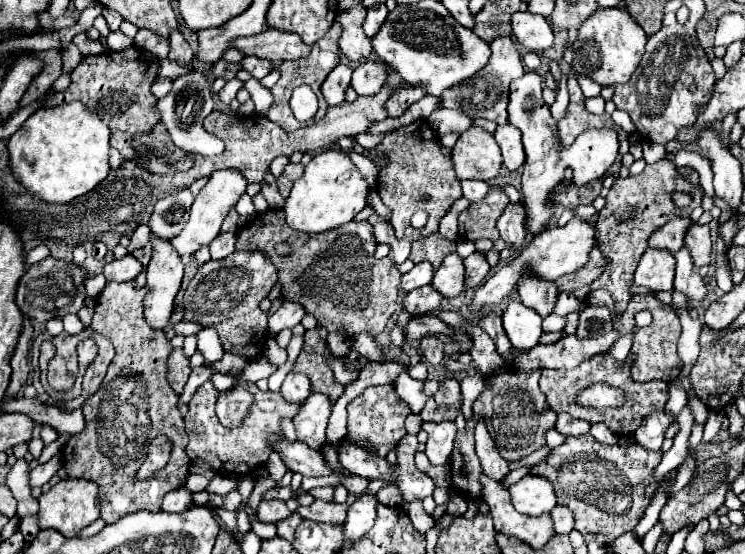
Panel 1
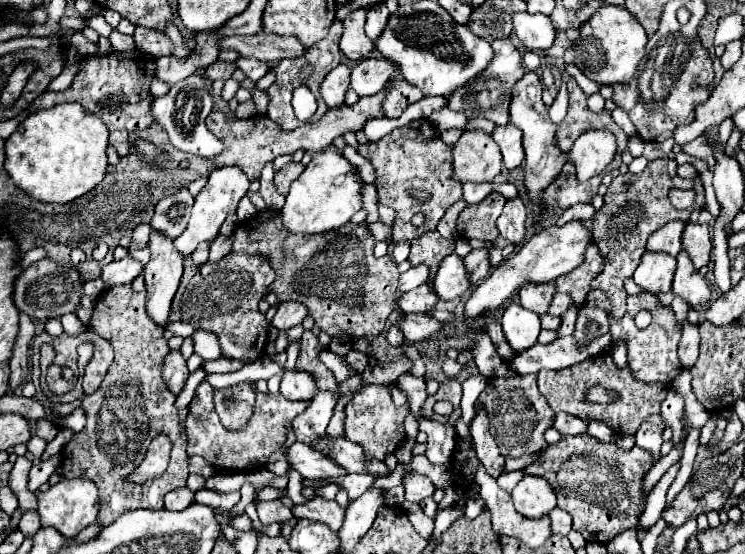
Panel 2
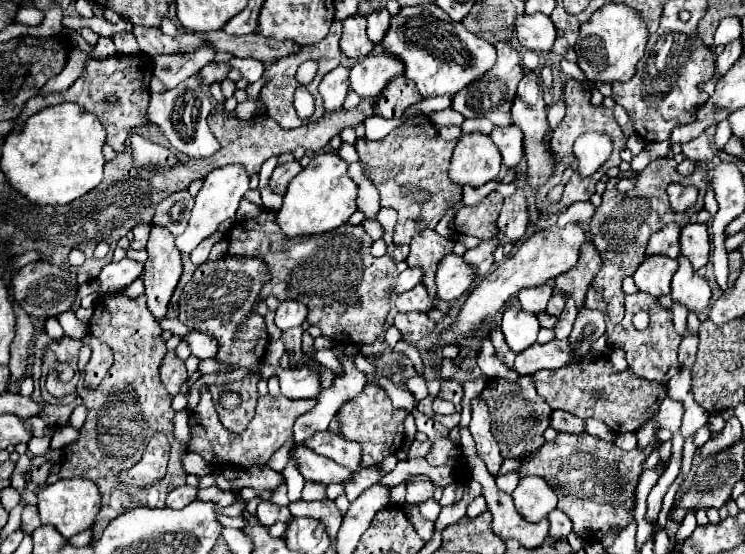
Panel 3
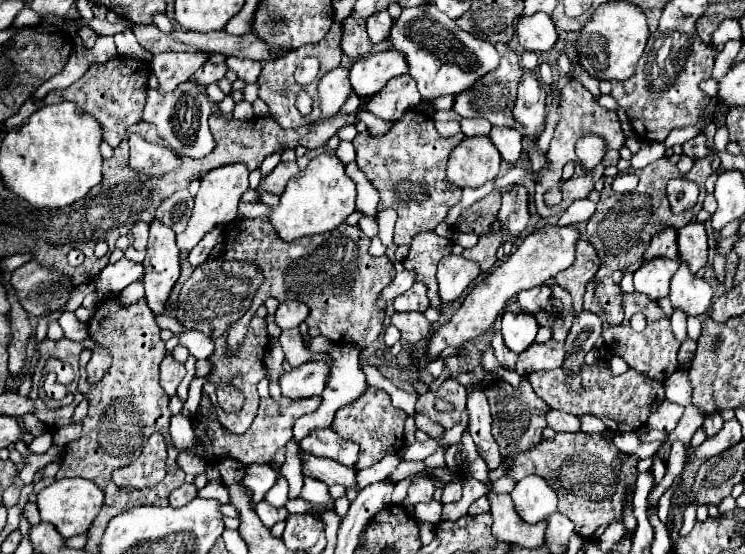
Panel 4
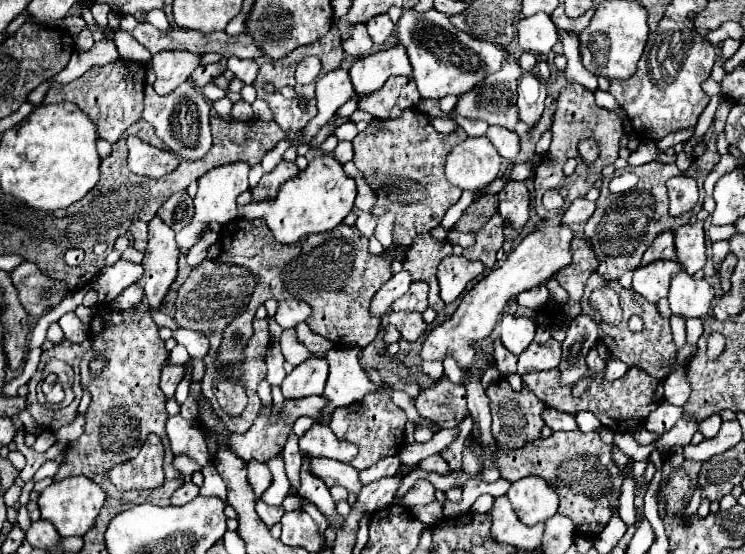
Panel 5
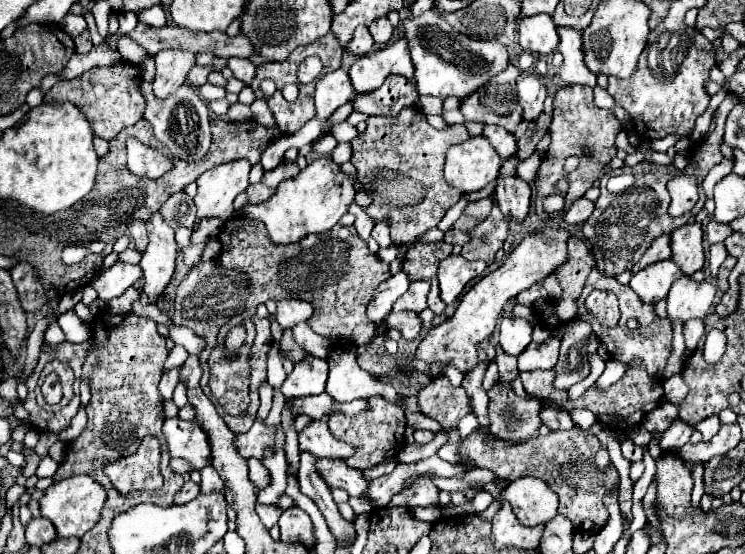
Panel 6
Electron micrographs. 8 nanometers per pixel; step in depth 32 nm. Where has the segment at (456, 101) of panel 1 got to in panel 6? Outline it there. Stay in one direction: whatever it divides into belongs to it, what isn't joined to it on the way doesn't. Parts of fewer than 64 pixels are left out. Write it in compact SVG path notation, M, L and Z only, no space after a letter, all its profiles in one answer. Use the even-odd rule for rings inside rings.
M508 64L500 76L492 76L492 82L484 84L480 92L472 92L468 100L462 100L460 112L466 120L498 124L508 128L508 132L516 132L516 126L522 122L520 104L516 100L516 78L520 76L520 68Z

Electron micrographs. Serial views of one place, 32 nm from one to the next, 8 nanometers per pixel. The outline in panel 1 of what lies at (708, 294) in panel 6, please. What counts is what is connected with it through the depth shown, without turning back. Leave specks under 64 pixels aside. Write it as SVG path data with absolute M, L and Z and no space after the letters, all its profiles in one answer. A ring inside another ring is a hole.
M682 246L678 252L674 252L676 258L676 280L674 288L684 292L690 300L704 300L706 296L706 286L702 282L702 276L698 274L698 268L692 262L692 256L686 246Z

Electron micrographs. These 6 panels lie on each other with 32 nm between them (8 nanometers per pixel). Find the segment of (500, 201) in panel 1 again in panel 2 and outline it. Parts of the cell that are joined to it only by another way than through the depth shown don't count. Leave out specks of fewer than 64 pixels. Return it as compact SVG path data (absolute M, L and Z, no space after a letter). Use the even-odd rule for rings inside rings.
M490 192L482 202L464 208L458 218L458 234L462 238L494 242L498 238L496 218L500 216L504 204L506 198L500 192Z

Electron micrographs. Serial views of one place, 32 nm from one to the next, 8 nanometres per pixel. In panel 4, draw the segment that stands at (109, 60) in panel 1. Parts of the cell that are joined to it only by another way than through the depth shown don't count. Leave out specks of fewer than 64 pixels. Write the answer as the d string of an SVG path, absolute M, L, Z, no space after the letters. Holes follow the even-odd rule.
M114 58L108 60L104 64L90 64L90 68L84 72L84 76L80 80L76 80L72 86L68 86L66 90L56 90L50 92L46 98L42 100L28 99L20 108L16 116L12 116L10 120L6 120L6 130L8 128L16 128L23 124L26 119L31 116L40 106L48 106L48 104L58 104L58 102L74 102L78 104L84 112L92 114L104 130L104 140L112 146L118 148L120 142L126 138L126 130L132 124L142 122L142 112L144 112L144 100L146 100L146 90L148 90L148 76L150 76L152 68L148 60L138 60L138 58Z

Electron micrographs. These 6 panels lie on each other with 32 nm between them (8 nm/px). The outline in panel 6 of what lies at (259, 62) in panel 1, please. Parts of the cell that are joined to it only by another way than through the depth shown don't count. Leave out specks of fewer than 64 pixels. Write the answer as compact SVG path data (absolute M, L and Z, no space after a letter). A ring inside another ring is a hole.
M230 58L228 68L232 70L234 78L242 80L244 84L250 84L256 76L256 64L252 60L242 60L242 58Z

